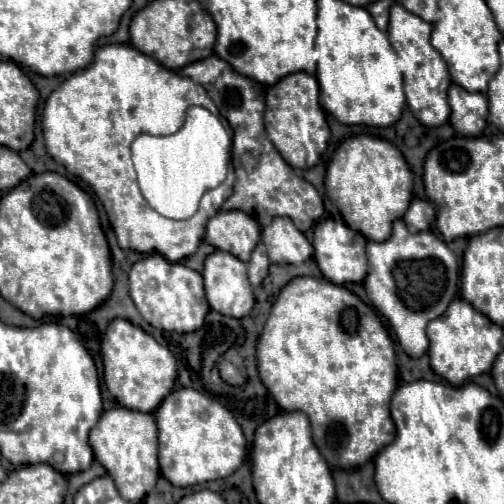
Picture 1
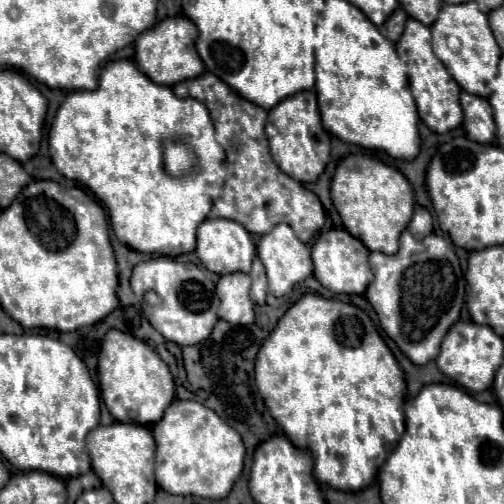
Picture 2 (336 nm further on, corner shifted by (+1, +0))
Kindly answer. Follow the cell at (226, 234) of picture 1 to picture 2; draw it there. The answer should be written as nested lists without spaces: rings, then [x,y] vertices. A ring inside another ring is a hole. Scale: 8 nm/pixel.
[[[205,220],[197,228],[197,258],[201,264],[215,274],[227,274],[227,272],[249,272],[251,260],[255,256],[255,244],[251,240],[251,234],[233,220]]]

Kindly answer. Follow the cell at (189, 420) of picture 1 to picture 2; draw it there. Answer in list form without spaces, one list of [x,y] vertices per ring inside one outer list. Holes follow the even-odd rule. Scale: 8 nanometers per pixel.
[[[175,400],[165,416],[153,426],[153,438],[157,442],[155,450],[155,480],[159,488],[163,488],[169,494],[181,494],[181,496],[199,496],[207,500],[223,500],[231,492],[235,480],[243,472],[243,460],[245,460],[245,446],[241,436],[225,424],[213,410],[207,406],[193,402],[193,400]]]

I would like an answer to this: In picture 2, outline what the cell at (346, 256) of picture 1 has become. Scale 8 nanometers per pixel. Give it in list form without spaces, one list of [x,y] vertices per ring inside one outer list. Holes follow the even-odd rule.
[[[329,230],[323,232],[313,248],[313,264],[315,264],[315,278],[335,294],[363,294],[367,284],[371,282],[371,268],[367,264],[369,250],[363,246],[361,240],[353,238],[347,230]]]

